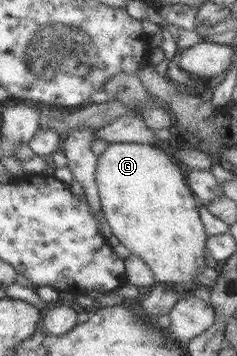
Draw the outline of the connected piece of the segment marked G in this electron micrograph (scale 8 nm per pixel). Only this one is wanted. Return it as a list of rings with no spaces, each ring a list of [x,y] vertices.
[[[135,142],[109,143],[105,151],[98,157],[95,174],[103,211],[105,212],[115,236],[130,252],[140,255],[154,271],[158,283],[174,285],[180,290],[191,288],[198,284],[192,276],[204,264],[204,240],[207,233],[201,218],[198,218],[194,192],[186,186],[182,170],[178,164],[162,150],[150,144]]]

